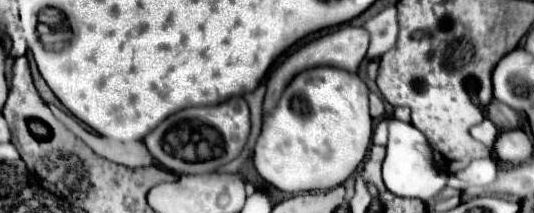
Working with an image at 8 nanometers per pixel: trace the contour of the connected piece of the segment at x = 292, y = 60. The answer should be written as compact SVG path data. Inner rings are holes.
M343 25L339 31L327 33L319 39L313 39L309 43L305 43L301 49L293 51L279 67L275 67L271 71L271 75L267 77L267 95L265 95L265 105L263 105L263 113L273 109L273 105L277 103L277 99L281 97L285 85L301 71L309 69L309 67L317 67L317 65L331 65L331 67L339 67L345 69L349 73L357 73L361 61L365 59L367 53L367 45L369 45L369 33L363 27L353 27L353 25Z

